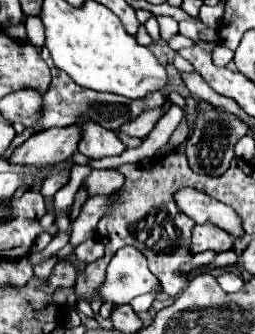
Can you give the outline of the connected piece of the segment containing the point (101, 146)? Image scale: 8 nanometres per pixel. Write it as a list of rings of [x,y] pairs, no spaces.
[[[79,121],[83,135],[79,141],[79,153],[83,153],[89,159],[103,159],[111,155],[121,155],[125,151],[125,145],[117,139],[117,135],[109,129],[103,129],[101,125],[93,121]]]

